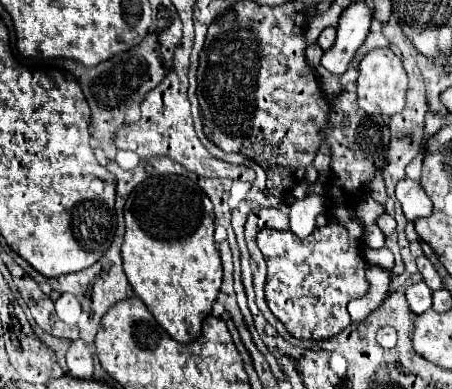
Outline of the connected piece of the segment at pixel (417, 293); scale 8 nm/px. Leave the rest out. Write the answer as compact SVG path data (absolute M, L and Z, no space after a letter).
M425 282L411 284L407 288L407 302L409 302L409 306L415 314L421 314L421 312L429 310L431 308L431 290L429 290L429 286L425 286Z

